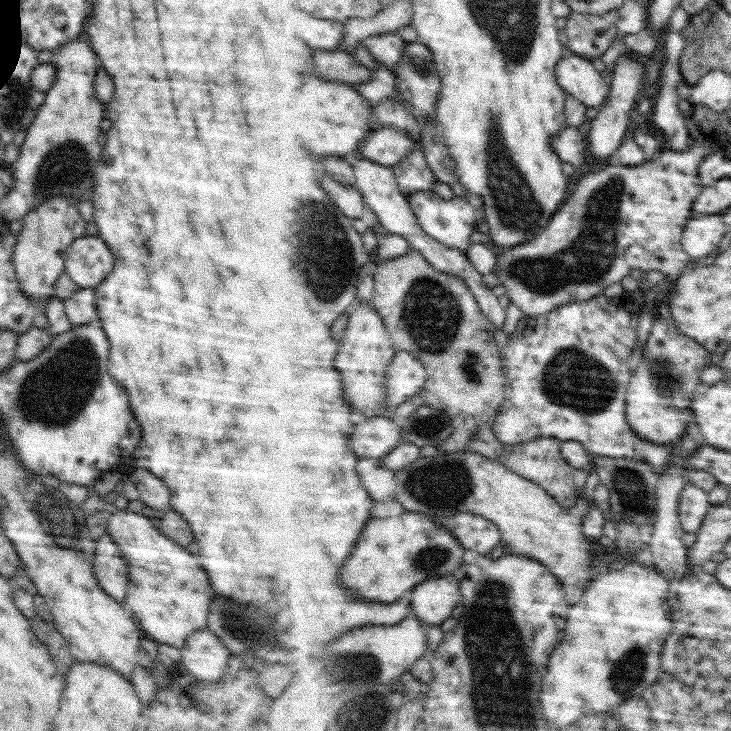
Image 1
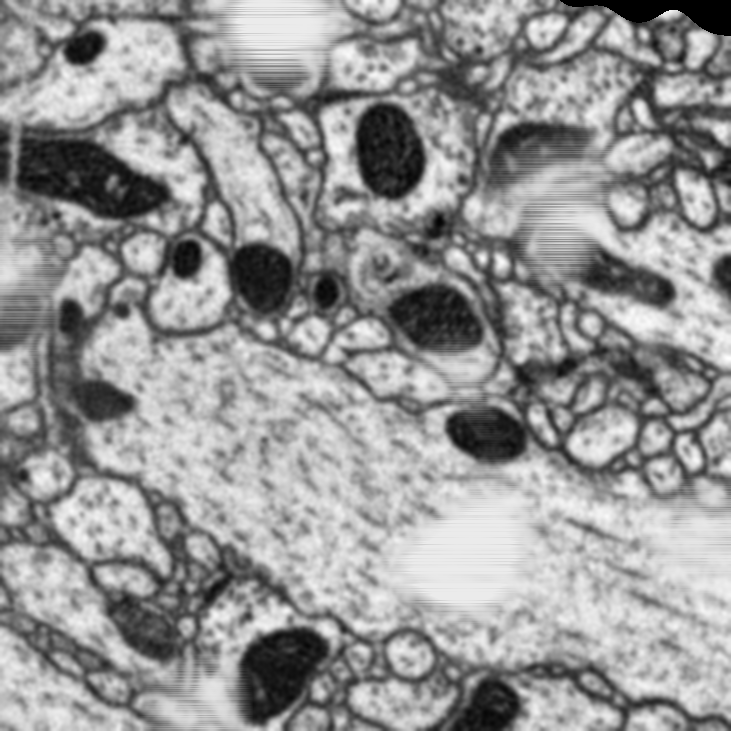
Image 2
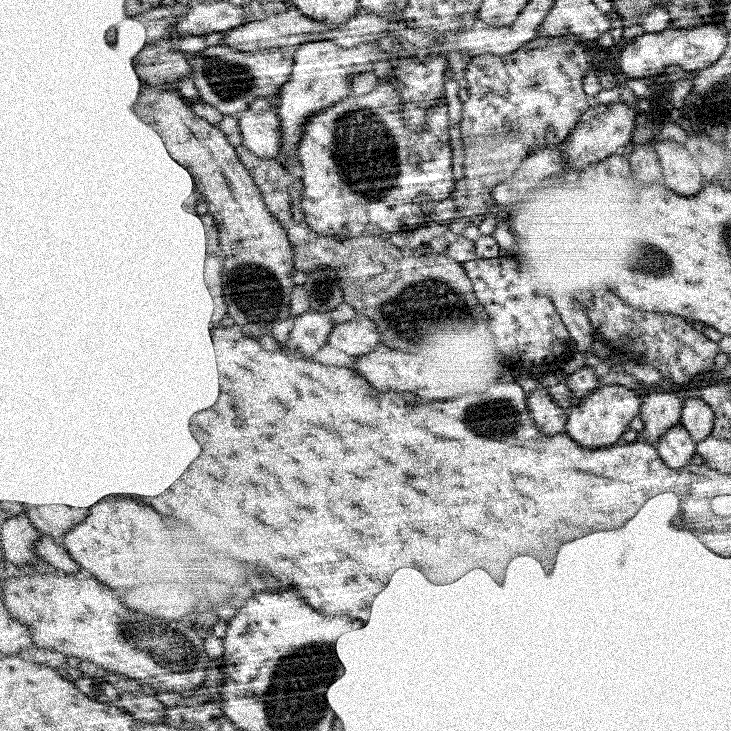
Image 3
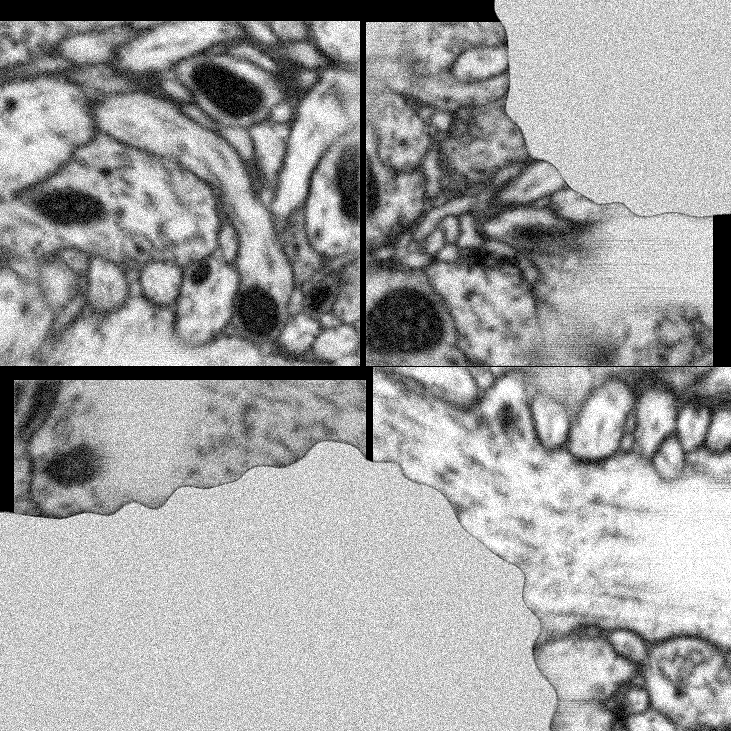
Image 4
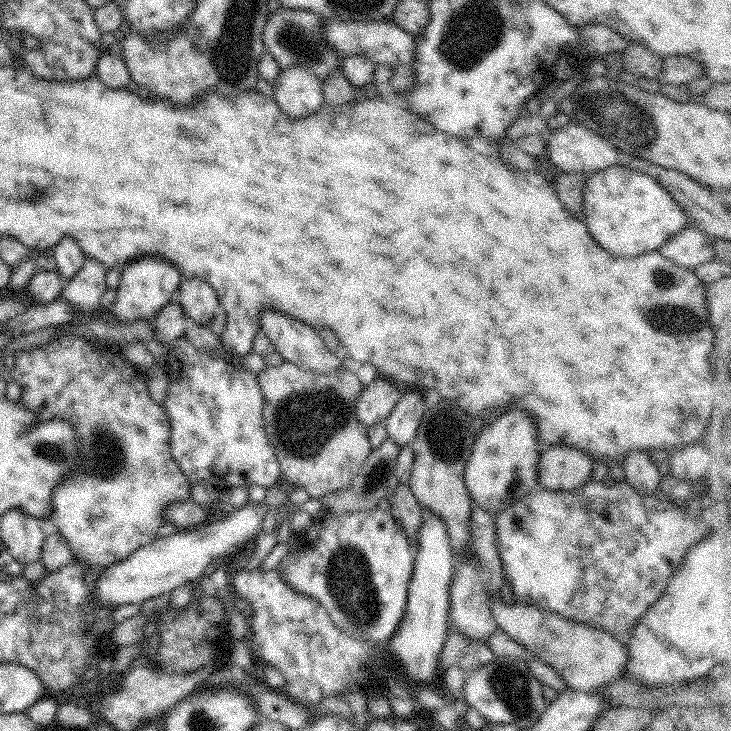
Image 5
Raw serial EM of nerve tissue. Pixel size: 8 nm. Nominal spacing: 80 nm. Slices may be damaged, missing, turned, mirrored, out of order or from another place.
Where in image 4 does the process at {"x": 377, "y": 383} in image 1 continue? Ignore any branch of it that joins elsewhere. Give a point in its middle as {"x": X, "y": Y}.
{"x": 444, "y": 377}

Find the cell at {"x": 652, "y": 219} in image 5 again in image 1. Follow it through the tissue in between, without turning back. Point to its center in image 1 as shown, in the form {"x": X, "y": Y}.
{"x": 167, "y": 585}

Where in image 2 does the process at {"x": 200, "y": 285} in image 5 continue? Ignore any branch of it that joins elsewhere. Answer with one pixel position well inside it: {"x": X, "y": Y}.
{"x": 538, "y": 416}

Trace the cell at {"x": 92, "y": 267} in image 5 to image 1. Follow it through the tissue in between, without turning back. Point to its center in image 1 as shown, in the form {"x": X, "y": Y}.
{"x": 338, "y": 63}

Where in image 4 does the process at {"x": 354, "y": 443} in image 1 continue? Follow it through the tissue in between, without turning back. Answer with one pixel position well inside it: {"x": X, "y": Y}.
{"x": 301, "y": 333}

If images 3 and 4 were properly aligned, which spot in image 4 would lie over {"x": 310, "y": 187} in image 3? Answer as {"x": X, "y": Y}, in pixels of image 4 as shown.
{"x": 312, "y": 211}

